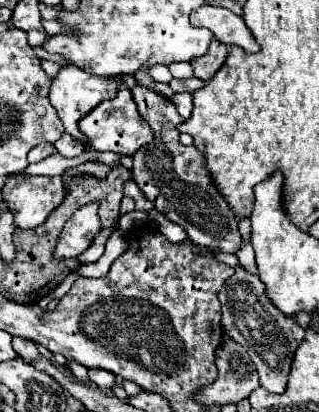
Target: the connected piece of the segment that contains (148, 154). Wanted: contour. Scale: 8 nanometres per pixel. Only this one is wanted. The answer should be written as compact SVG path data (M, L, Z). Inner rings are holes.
M135 86L131 92L141 118L155 132L153 142L139 148L139 152L133 156L131 172L135 184L165 218L185 228L193 244L215 252L237 252L241 246L237 218L233 216L225 198L215 190L211 176L207 174L203 154L199 154L195 146L183 146L179 142L177 126L183 122L183 118L175 110L173 102L143 86Z

